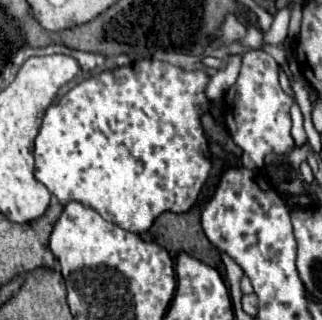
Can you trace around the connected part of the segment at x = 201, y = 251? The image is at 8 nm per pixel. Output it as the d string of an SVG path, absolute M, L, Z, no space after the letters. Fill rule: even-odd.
M192 207L186 213L162 213L158 217L158 225L154 225L148 235L152 235L152 239L156 239L158 243L164 243L164 239L168 239L168 251L172 257L176 257L180 251L186 251L198 261L220 269L220 251L204 235L200 227L198 207ZM168 219L172 219L172 235Z

